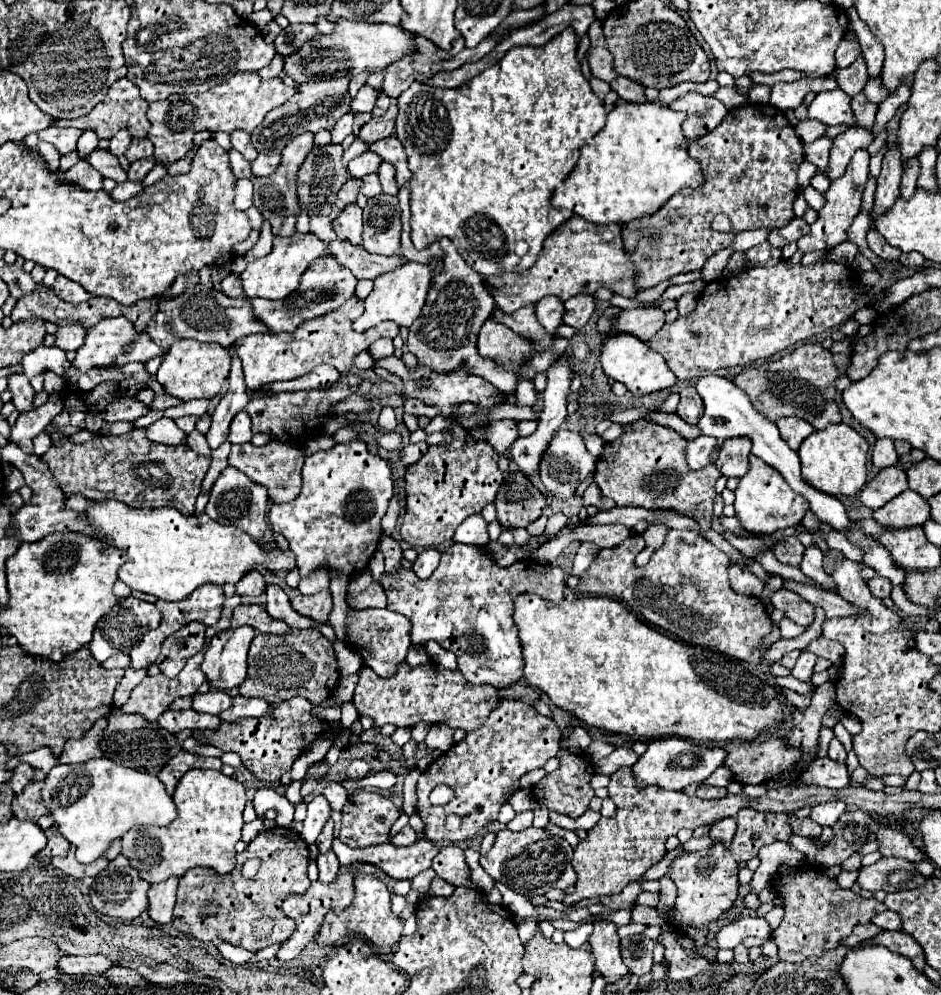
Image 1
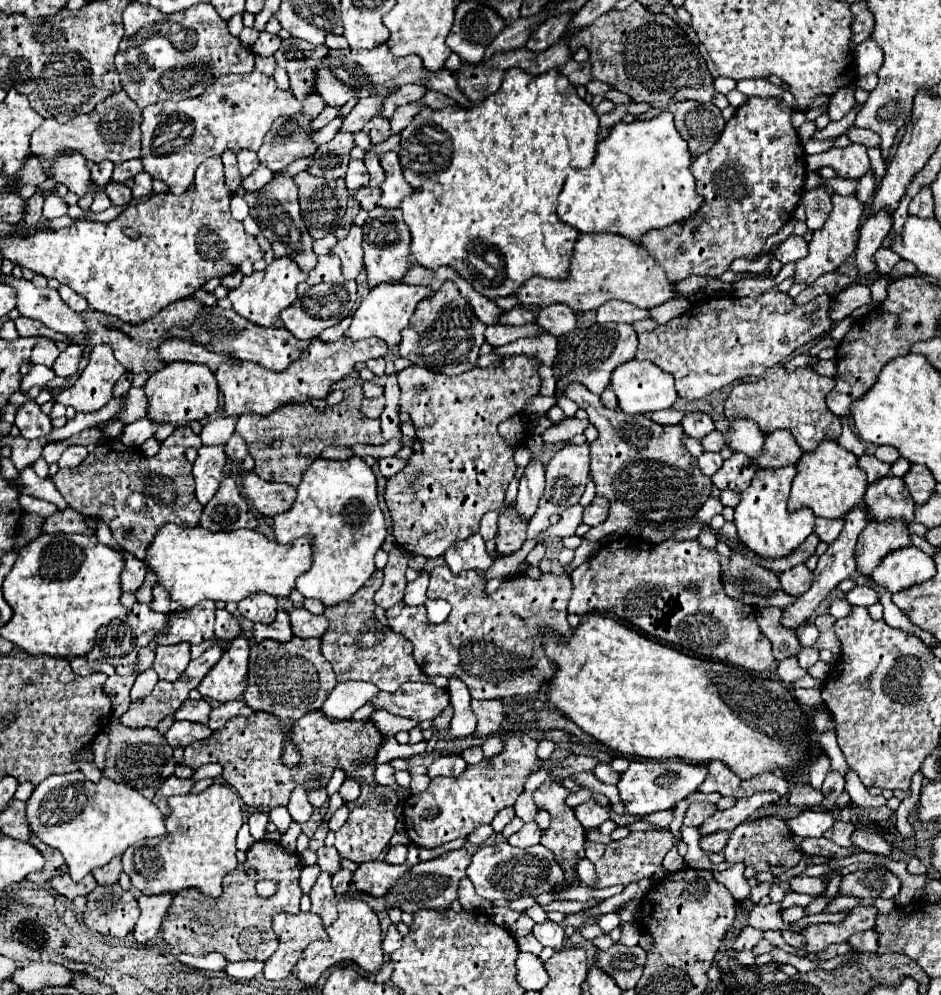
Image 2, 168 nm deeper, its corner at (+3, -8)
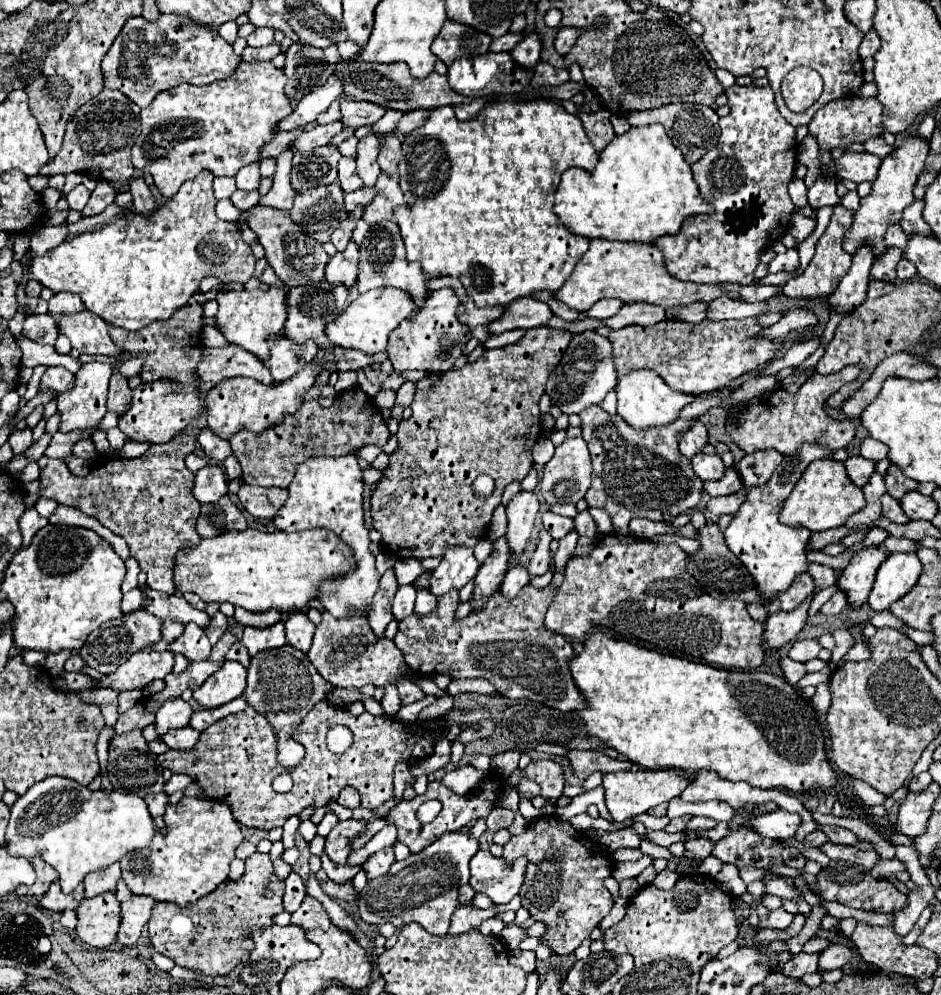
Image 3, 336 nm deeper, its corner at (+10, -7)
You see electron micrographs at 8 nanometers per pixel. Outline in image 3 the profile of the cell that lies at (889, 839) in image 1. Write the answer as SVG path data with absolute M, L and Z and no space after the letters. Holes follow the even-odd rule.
M822 825L820 829L824 829L824 833L828 833L832 843L840 843L840 845L856 845L858 843L858 837L852 831L848 831L848 829L830 827L830 825Z

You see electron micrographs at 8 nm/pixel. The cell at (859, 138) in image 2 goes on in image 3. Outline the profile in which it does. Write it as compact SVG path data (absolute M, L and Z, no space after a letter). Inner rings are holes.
M880 135L878 137L868 137L864 141L864 149L872 155L878 155L878 157L886 157L888 153L892 153L892 147L888 147Z

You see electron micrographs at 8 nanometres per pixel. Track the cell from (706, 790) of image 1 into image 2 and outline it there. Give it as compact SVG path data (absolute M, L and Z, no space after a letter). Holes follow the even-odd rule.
M695 802L687 808L683 824L685 826L701 826L711 814L715 814L715 806L713 804L703 804L703 802Z

